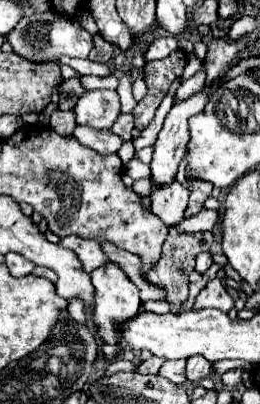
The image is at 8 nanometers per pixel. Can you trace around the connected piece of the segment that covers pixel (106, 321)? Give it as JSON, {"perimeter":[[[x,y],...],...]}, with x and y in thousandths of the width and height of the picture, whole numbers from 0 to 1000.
{"perimeter":[[[419,651],[412,661],[365,666],[350,676],[350,700],[365,710],[358,800],[365,800],[373,819],[381,819],[388,844],[396,844],[396,854],[388,854],[396,889],[427,894],[465,869],[465,809],[473,809],[473,800],[496,795],[496,790],[512,790],[535,775],[535,765],[542,765],[535,715],[496,696],[496,686],[481,686],[481,676],[465,676],[465,666],[450,666],[442,651]]]}

